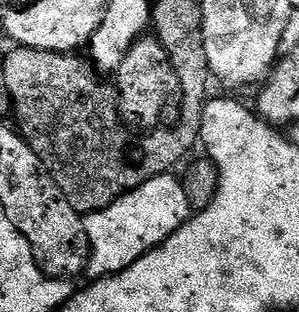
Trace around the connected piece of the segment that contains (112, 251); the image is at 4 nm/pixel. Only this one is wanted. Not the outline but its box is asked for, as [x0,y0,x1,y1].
[84,173,193,280]

